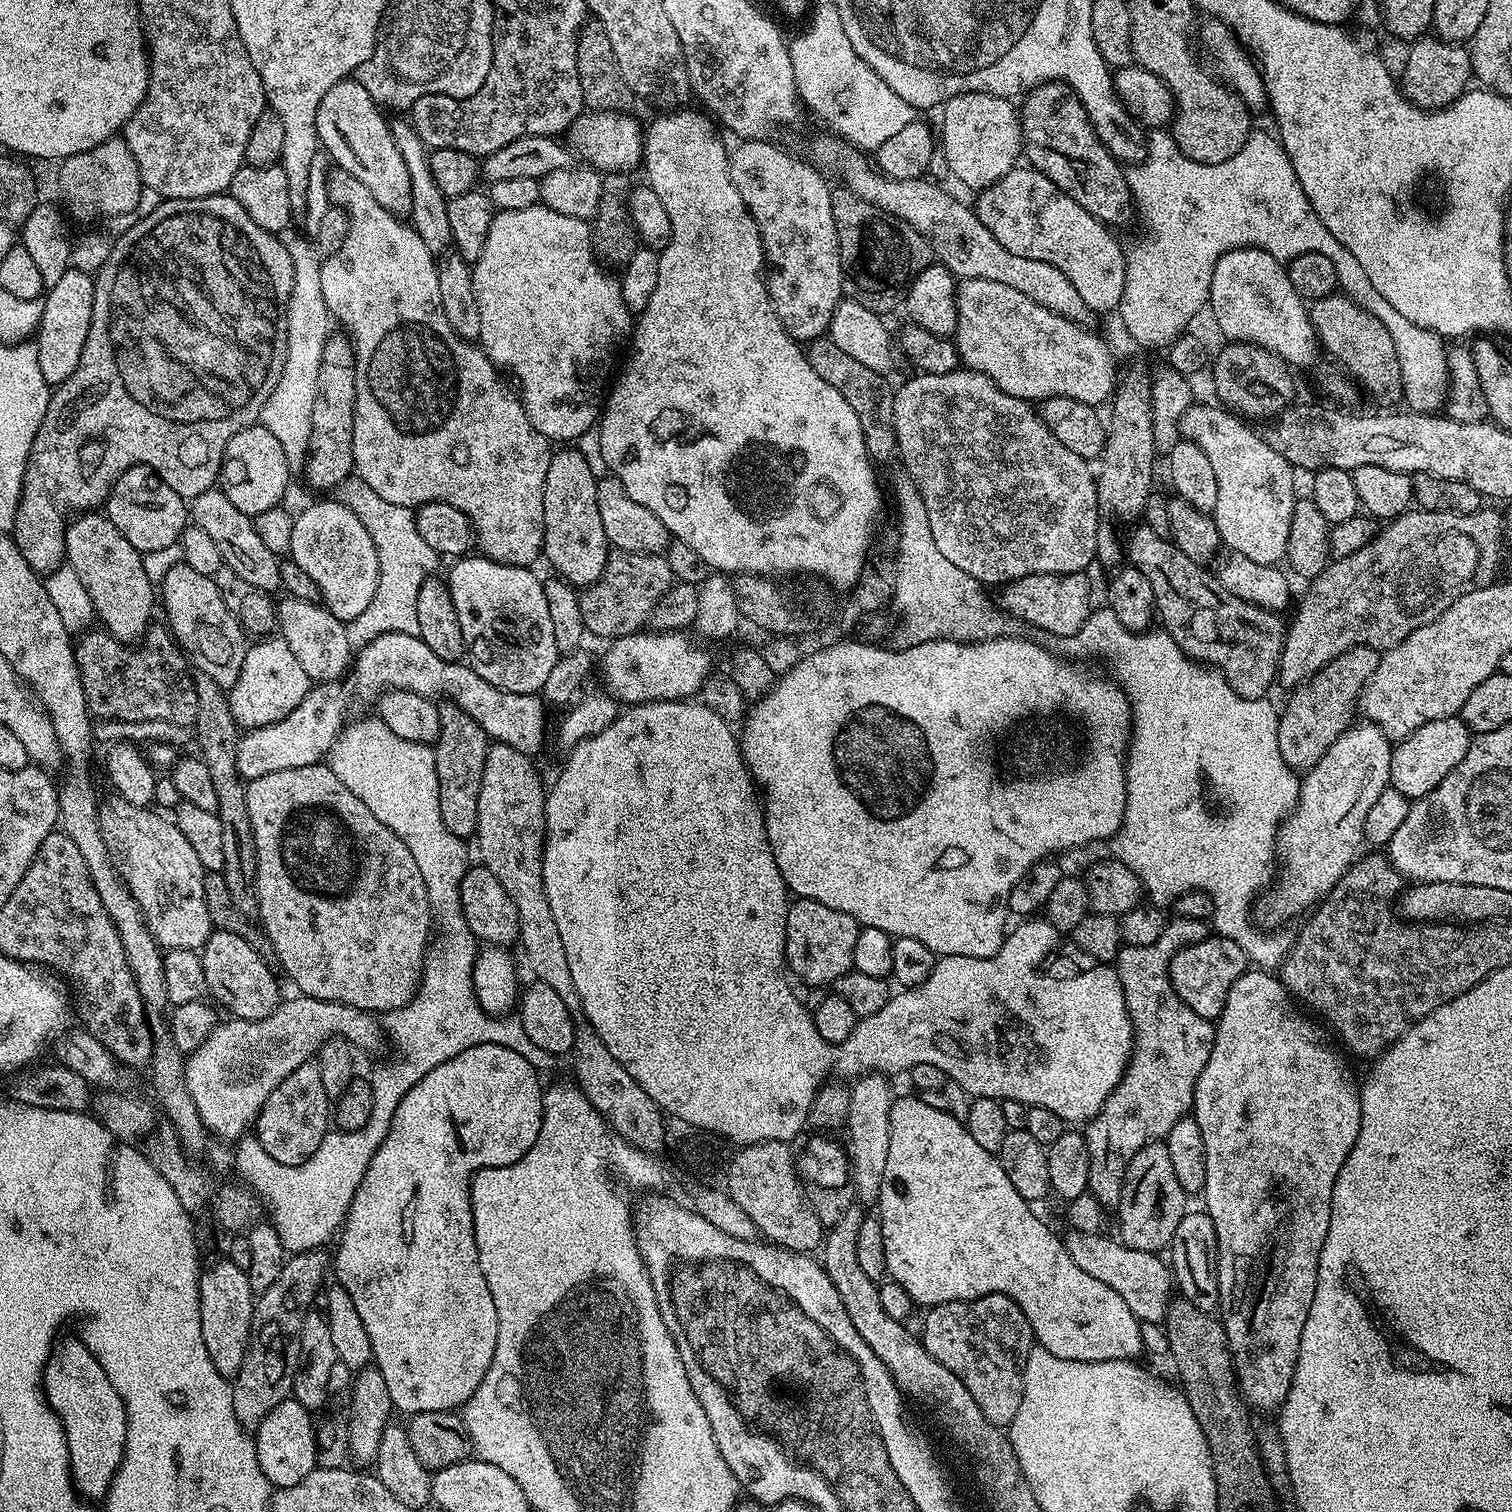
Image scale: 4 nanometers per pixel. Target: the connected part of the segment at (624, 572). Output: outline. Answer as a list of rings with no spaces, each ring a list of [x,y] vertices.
[[[621,552],[609,555],[608,565],[604,567],[604,573],[600,575],[597,584],[589,584],[580,592],[580,605],[582,606],[582,622],[585,633],[601,636],[604,642],[611,642],[622,638],[626,634],[634,634],[641,631],[651,621],[652,611],[656,603],[672,589],[674,577],[670,570],[670,562],[667,555],[657,554],[651,556],[645,552]]]

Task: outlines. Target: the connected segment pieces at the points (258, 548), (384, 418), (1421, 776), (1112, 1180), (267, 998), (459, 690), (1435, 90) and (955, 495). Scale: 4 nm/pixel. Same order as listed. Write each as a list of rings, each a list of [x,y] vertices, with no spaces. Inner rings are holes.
[[[214,486],[191,500],[190,520],[206,530],[210,538],[214,538],[218,550],[222,550],[225,565],[234,569],[238,578],[243,578],[250,582],[250,586],[269,594],[280,588],[281,561],[270,550],[266,550],[262,538],[258,538],[258,530],[254,530],[252,517],[242,514],[242,510],[238,510],[238,506],[234,506],[234,502],[230,502],[230,498],[226,498],[219,487]]]
[[[339,170],[333,171],[327,177],[328,196],[333,205],[341,208],[350,218],[350,232],[346,234],[346,242],[342,242],[342,246],[338,251],[331,253],[321,263],[320,273],[322,274],[322,298],[326,298],[326,310],[329,317],[333,321],[336,320],[341,324],[343,331],[347,333],[352,342],[352,348],[356,352],[356,409],[354,410],[354,454],[352,455],[352,463],[354,465],[355,475],[362,482],[366,482],[366,486],[370,486],[370,490],[374,490],[374,494],[378,494],[378,498],[386,498],[386,502],[394,502],[394,506],[402,506],[403,508],[411,508],[413,510],[420,507],[426,502],[446,502],[450,506],[458,506],[458,510],[462,510],[468,515],[468,520],[472,524],[475,543],[478,545],[479,551],[487,556],[489,560],[496,560],[499,564],[513,564],[519,568],[527,568],[535,565],[535,560],[538,561],[542,556],[544,547],[544,487],[546,486],[546,470],[550,470],[550,458],[553,454],[553,449],[550,447],[550,441],[546,439],[538,430],[534,430],[534,426],[530,422],[528,412],[524,409],[524,403],[521,402],[519,395],[514,391],[513,385],[507,379],[503,380],[501,369],[493,364],[491,358],[484,353],[484,349],[477,346],[475,343],[461,340],[460,335],[452,329],[450,322],[446,320],[446,310],[442,310],[442,294],[438,290],[438,267],[437,259],[434,254],[426,250],[426,244],[422,242],[422,238],[418,238],[418,234],[412,229],[411,223],[405,222],[401,217],[396,216],[390,210],[386,210],[386,206],[378,206],[377,200],[374,199],[374,194],[370,194],[370,190],[366,190],[366,186],[362,186],[362,182],[358,182],[358,178],[354,178],[348,172]]]
[[[1459,715],[1447,716],[1426,722],[1393,747],[1390,758],[1390,778],[1388,783],[1398,794],[1406,794],[1415,802],[1430,794],[1462,762],[1470,743],[1470,729],[1464,725]]]
[[[1176,916],[1164,925],[1164,932],[1150,946],[1121,947],[1116,955],[1114,967],[1118,974],[1118,982],[1122,982],[1122,994],[1126,998],[1126,1010],[1132,1023],[1132,1056],[1128,1060],[1128,1068],[1118,1086],[1106,1098],[1102,1110],[1093,1120],[1087,1121],[1083,1129],[1084,1141],[1090,1154],[1090,1178],[1088,1192],[1106,1210],[1116,1210],[1120,1207],[1122,1186],[1126,1178],[1126,1170],[1130,1166],[1130,1158],[1142,1150],[1142,1146],[1151,1140],[1163,1140],[1170,1126],[1178,1122],[1192,1110],[1194,1086],[1198,1074],[1202,1074],[1202,1066],[1206,1066],[1206,1058],[1210,1058],[1210,1050],[1214,1046],[1216,1025],[1213,1021],[1202,1018],[1202,1014],[1194,1014],[1182,998],[1172,989],[1168,977],[1170,962],[1178,950],[1194,942],[1202,942],[1210,935],[1210,924],[1207,919],[1199,920],[1196,916]]]
[[[213,931],[204,947],[199,949],[199,954],[202,974],[206,978],[211,999],[221,1009],[229,1008],[232,1011],[229,1013],[235,1019],[261,1020],[269,1016],[281,1004],[280,984],[276,981],[275,974],[268,969],[269,961],[260,956],[258,950],[254,950],[254,946],[246,942],[246,938],[229,932]]]
[[[397,632],[382,634],[355,653],[347,680],[349,685],[340,682],[317,683],[308,691],[306,698],[302,698],[302,702],[298,702],[298,706],[282,718],[282,722],[245,731],[237,742],[237,770],[243,779],[249,781],[262,778],[262,774],[274,774],[274,770],[294,770],[294,766],[321,763],[331,752],[332,745],[349,719],[352,692],[360,700],[372,701],[394,688],[429,698],[444,696],[440,698],[470,714],[489,741],[514,746],[514,750],[529,754],[536,754],[544,744],[548,716],[544,713],[545,701],[537,693],[514,694],[498,686],[490,686],[490,682],[486,682],[486,678],[482,678],[467,663],[451,664],[438,658],[438,654],[434,654],[434,650],[430,650],[430,646],[426,646],[419,636]]]
[[[1432,34],[1411,41],[1404,60],[1402,91],[1407,100],[1425,110],[1443,110],[1464,95],[1473,79],[1472,53],[1464,44],[1447,44]],[[1468,84],[1468,85],[1467,85]]]
[[[957,370],[946,374],[916,374],[913,380],[905,382],[901,388],[895,389],[892,398],[892,425],[896,431],[896,447],[898,449],[899,459],[902,461],[902,467],[910,474],[910,478],[914,478],[914,482],[918,486],[918,494],[922,494],[922,502],[926,502],[926,514],[930,518],[930,534],[934,534],[934,542],[938,546],[943,556],[954,566],[958,566],[958,570],[966,570],[966,574],[970,574],[970,578],[979,580],[985,586],[997,584],[1003,586],[1012,583],[1018,578],[1026,578],[1030,574],[1070,574],[1071,572],[1084,572],[1087,569],[1087,564],[1090,565],[1096,558],[1096,539],[1098,538],[1098,530],[1102,523],[1102,513],[1100,504],[1096,500],[1096,478],[1091,468],[1089,461],[1083,460],[1078,454],[1073,454],[1072,451],[1066,450],[1066,446],[1062,446],[1062,442],[1058,442],[1058,438],[1054,438],[1054,434],[1050,434],[1050,430],[1045,426],[1044,420],[1040,417],[1039,411],[1029,401],[1022,398],[1014,398],[1010,394],[1003,392],[1000,387],[990,378],[986,378],[986,374],[981,372],[973,372],[971,370]]]

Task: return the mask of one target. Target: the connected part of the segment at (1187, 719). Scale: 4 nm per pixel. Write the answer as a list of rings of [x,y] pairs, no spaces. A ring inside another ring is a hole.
[[[1107,606],[1097,607],[1088,613],[1086,622],[1072,636],[1063,637],[1062,644],[1069,657],[1076,656],[1105,656],[1112,663],[1111,675],[1116,684],[1124,689],[1124,692],[1132,701],[1134,713],[1134,723],[1130,729],[1130,739],[1126,753],[1126,763],[1124,766],[1124,777],[1126,778],[1126,810],[1124,811],[1124,821],[1120,823],[1120,829],[1110,841],[1112,847],[1111,855],[1120,860],[1130,870],[1136,872],[1143,891],[1152,900],[1172,900],[1175,896],[1180,896],[1184,888],[1201,888],[1208,892],[1212,899],[1211,923],[1219,935],[1230,938],[1242,946],[1242,950],[1247,954],[1249,961],[1260,970],[1276,970],[1284,962],[1284,957],[1288,955],[1288,949],[1292,947],[1293,937],[1287,936],[1284,930],[1265,930],[1257,926],[1250,919],[1250,909],[1254,901],[1261,895],[1262,890],[1267,889],[1274,880],[1274,869],[1278,864],[1276,855],[1276,833],[1285,816],[1296,807],[1300,797],[1300,780],[1297,773],[1289,768],[1288,763],[1282,758],[1282,750],[1278,750],[1278,722],[1280,712],[1271,704],[1271,699],[1251,700],[1238,694],[1230,686],[1230,682],[1221,672],[1217,672],[1211,666],[1205,666],[1197,661],[1191,660],[1188,655],[1170,638],[1170,634],[1163,630],[1145,630],[1143,632],[1131,632],[1126,630],[1122,622],[1118,622],[1118,614]]]

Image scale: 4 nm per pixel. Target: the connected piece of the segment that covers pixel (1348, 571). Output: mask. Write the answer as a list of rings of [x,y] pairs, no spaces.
[[[1487,506],[1471,512],[1431,511],[1415,512],[1415,510],[1409,510],[1397,516],[1395,520],[1387,521],[1377,531],[1374,539],[1366,546],[1362,546],[1362,550],[1354,550],[1354,554],[1333,559],[1328,567],[1309,583],[1312,585],[1309,586],[1308,593],[1301,598],[1300,605],[1296,608],[1296,617],[1293,618],[1292,624],[1290,620],[1284,634],[1284,645],[1282,646],[1280,667],[1278,669],[1279,683],[1284,683],[1288,687],[1288,690],[1295,689],[1297,686],[1303,684],[1305,680],[1310,679],[1315,672],[1325,668],[1334,658],[1338,658],[1338,654],[1342,654],[1351,648],[1366,646],[1367,648],[1375,648],[1377,650],[1387,650],[1398,646],[1406,637],[1414,634],[1414,630],[1418,630],[1422,626],[1426,626],[1430,622],[1438,619],[1455,600],[1462,598],[1462,594],[1470,594],[1474,590],[1489,588],[1494,583],[1497,579],[1496,571],[1500,568],[1500,559],[1504,556],[1503,518],[1494,509],[1487,508]]]

